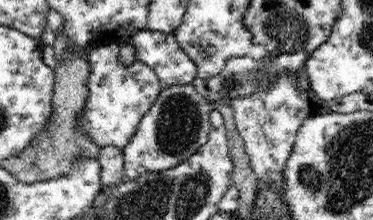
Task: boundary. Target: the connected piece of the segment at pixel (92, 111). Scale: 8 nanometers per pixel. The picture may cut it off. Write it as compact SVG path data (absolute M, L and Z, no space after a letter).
M111 44L95 47L89 53L93 67L89 79L90 96L85 107L85 129L99 147L124 148L163 89L160 79L148 65L136 60L124 65L118 60L119 52L120 46Z

